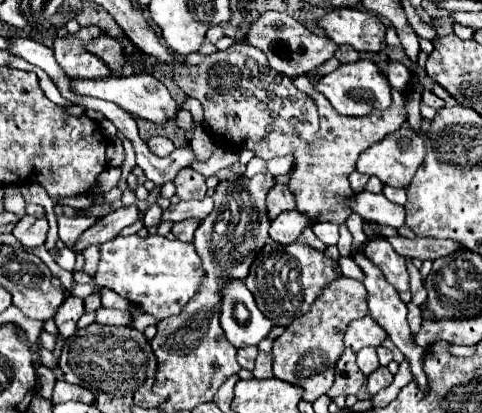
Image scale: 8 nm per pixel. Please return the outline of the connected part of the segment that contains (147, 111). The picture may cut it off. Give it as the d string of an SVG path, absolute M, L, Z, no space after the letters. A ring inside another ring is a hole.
M133 74L133 76L127 76L127 78L111 76L111 78L93 80L93 82L89 82L89 80L73 80L73 90L75 88L79 90L79 94L109 100L109 102L121 106L125 112L129 112L133 116L139 116L139 118L145 118L145 120L155 122L155 124L169 122L177 114L177 102L169 94L167 86L161 80L157 80L155 76L151 76L151 74Z

